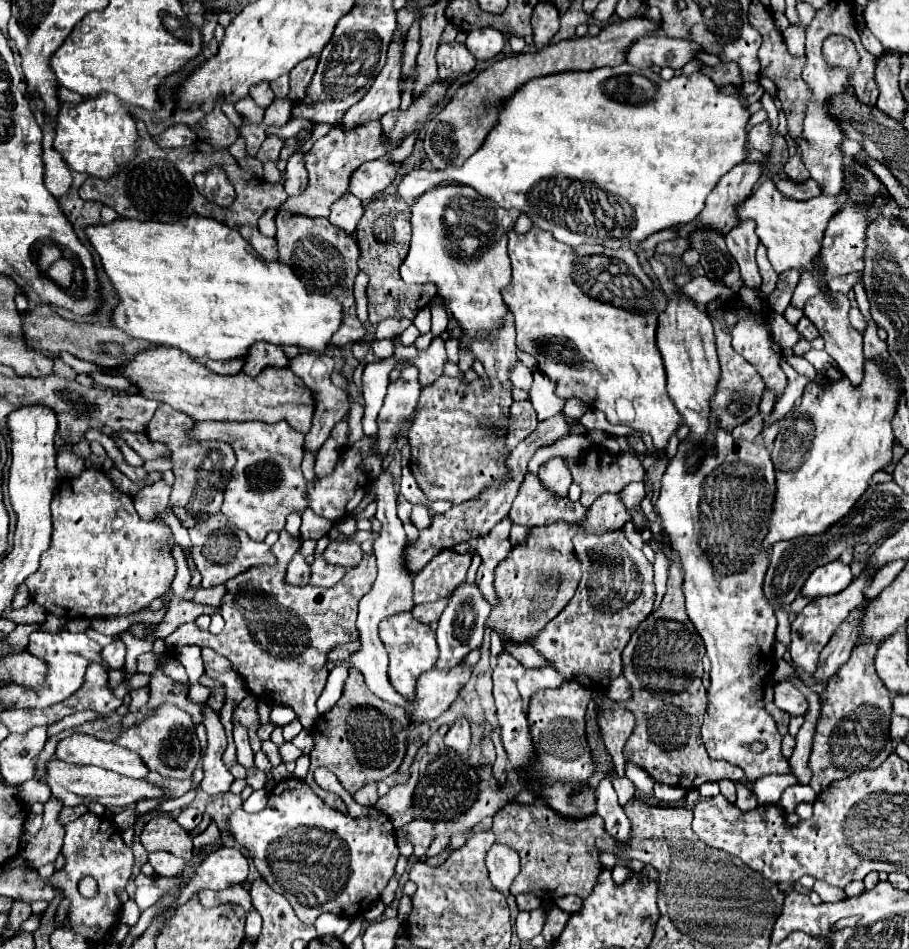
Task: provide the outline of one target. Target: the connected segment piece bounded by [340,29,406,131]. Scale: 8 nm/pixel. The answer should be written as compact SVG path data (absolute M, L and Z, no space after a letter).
M396 29L392 43L388 47L388 59L368 93L340 119L340 129L352 131L356 125L376 121L384 113L400 107L400 81L402 81L402 53L406 35Z

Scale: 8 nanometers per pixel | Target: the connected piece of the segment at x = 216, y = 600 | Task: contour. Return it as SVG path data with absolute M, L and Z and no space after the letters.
M216 585L212 589L198 589L192 603L198 603L198 605L212 605L212 607L218 607L220 605L220 599L222 599L222 593L224 593L224 585Z

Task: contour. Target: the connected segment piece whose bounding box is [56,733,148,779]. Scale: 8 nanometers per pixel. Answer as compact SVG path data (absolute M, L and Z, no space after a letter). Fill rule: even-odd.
M74 733L62 739L56 747L56 757L68 763L98 765L132 779L142 779L148 773L148 767L136 753L120 747L118 743L100 741L88 733Z

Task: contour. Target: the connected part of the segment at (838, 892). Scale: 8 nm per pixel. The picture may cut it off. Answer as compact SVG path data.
M816 881L814 883L814 891L820 895L822 901L840 901L840 899L846 897L844 889L834 887L834 885L828 885L826 881Z

